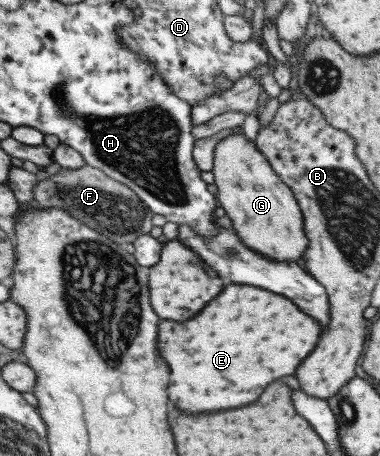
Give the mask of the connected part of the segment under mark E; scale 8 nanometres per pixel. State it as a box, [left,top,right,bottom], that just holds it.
[162,284,318,414]

